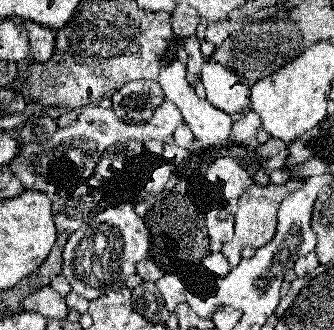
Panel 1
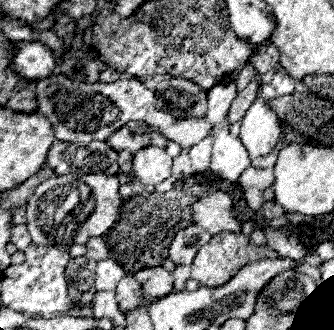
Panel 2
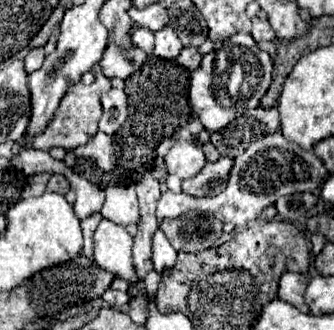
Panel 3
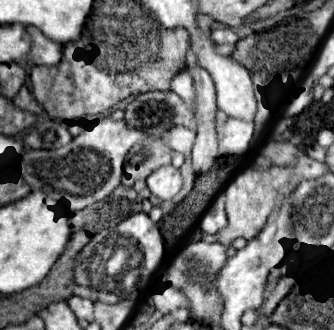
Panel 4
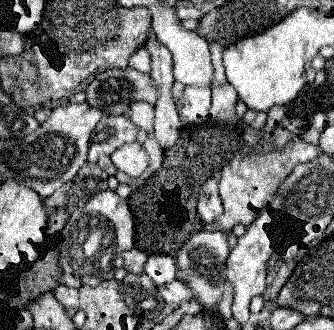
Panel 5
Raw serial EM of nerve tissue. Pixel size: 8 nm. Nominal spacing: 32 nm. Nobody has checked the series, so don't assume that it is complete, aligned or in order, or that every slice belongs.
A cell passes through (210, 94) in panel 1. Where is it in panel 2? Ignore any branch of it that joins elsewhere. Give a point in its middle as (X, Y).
(261, 133)

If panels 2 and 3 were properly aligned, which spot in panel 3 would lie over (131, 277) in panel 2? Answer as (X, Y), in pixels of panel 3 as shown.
(145, 52)

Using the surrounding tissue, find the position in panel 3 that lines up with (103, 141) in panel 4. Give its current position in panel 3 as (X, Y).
(244, 200)

